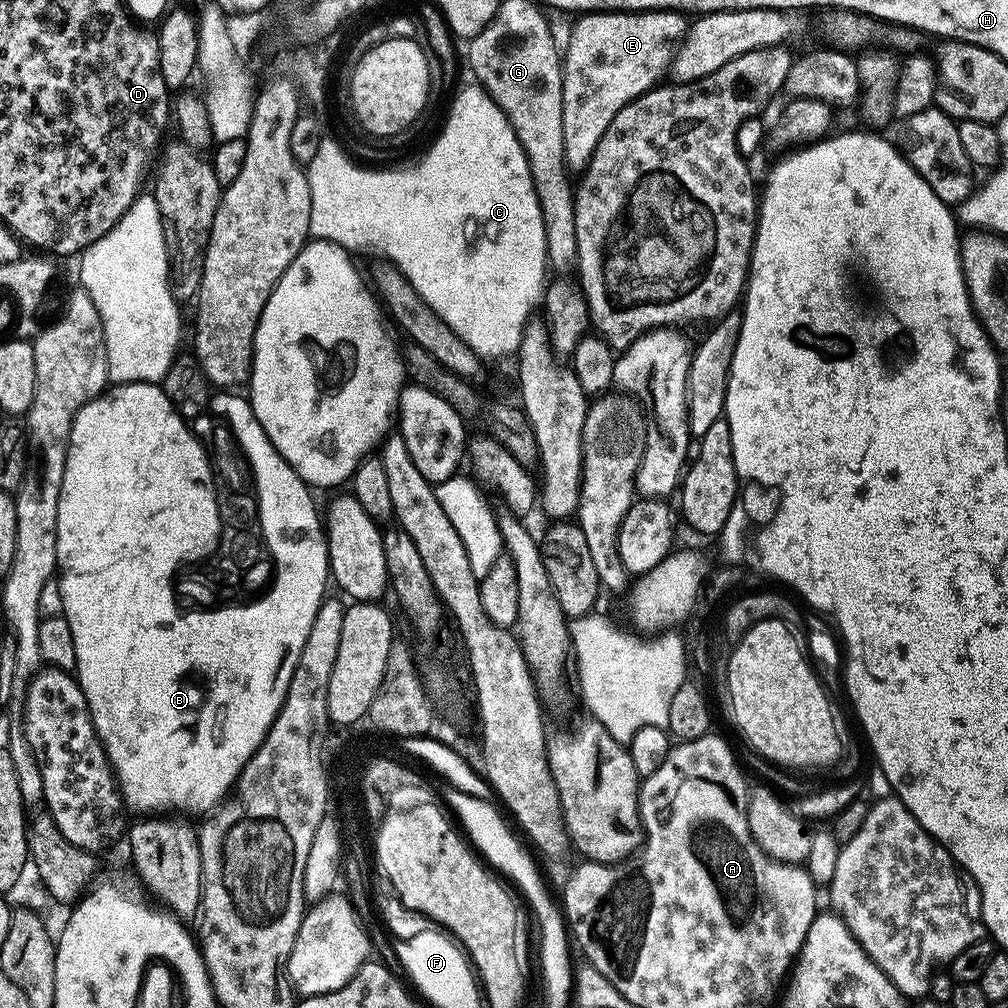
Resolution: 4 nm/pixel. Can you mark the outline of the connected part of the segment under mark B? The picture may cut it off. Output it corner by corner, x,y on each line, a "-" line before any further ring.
118,384
118,385
115,385
115,386
112,386
112,387
109,387
109,388
108,388
108,389
107,389
107,390
105,390
105,391
103,391
103,392
101,392
101,393
100,393
100,395
98,395
98,396
96,396
96,397
95,397
95,398
93,398
93,399
92,399
92,400
88,400
88,401
87,401
87,402
85,402
85,404
83,404
83,406
82,406
82,407
81,407
81,408
80,408
80,409
79,409
79,410
78,410
78,414
77,414
77,415
76,415
76,417
75,417
75,418
74,418
74,422
73,422
73,423
72,423
72,429
71,429
71,430
70,430
70,434
69,434
69,435
68,435
68,453
67,453
67,454
66,454
66,462
65,462
65,463
64,463
64,473
63,473
63,474
62,474
62,486
61,486
61,487
60,487
60,493
59,493
59,494
58,494
58,522
57,522
57,523
56,523
56,572
57,572
57,573
58,573
58,579
59,579
59,581
60,581
60,589
61,589
61,590
62,590
62,606
63,606
63,607
64,607
64,610
63,610
63,613
62,613
62,614
63,614
63,616
64,616
64,617
65,617
65,618
66,618
66,622
67,622
67,623
68,623
68,625
69,625
69,626
70,626
70,634
74,634
74,654
75,654
75,655
76,655
76,670
75,670
75,673
74,673
74,675
75,675
75,677
76,677
76,680
77,680
77,682
79,682
79,683
80,683
80,689
81,689
81,690
82,690
82,694
83,694
83,695
84,695
84,697
85,697
85,698
86,698
86,702
87,702
87,703
88,703
88,709
89,709
89,710
90,710
90,714
91,714
91,715
92,715
92,724
93,724
93,725
94,725
94,726
95,726
95,727
96,727
96,733
97,733
97,734
98,734
98,738
99,738
99,739
100,739
100,740
101,740
101,742
102,742
102,743
104,743
104,749
105,749
105,750
106,750
106,754
107,754
107,755
108,755
108,761
109,761
109,762
111,762
111,764
112,764
112,771
113,771
113,772
115,772
115,774
116,774
116,783
117,783
117,785
118,785
118,787
119,787
119,790
120,790
120,794
121,794
121,796
123,796
123,797
124,797
124,802
125,802
125,805
127,805
127,807
128,807
128,808
129,808
129,809
132,809
132,808
137,808
137,810
138,810
138,811
140,811
140,814
146,814
146,813
149,813
149,812
160,812
160,811
163,811
163,810
176,810
176,809
172,809
172,808
182,808
182,809
184,809
184,810
188,810
188,811
190,811
190,812
200,812
200,813
199,813
199,814
208,814
208,813
211,813
211,811
212,811
212,809
213,809
213,808
215,808
215,807
216,807
216,805
217,805
217,804
219,804
219,803
220,803
220,801
221,801
221,800
223,800
223,799
224,799
224,797
225,797
225,796
227,796
227,795
229,795
229,793
231,793
231,792
232,792
232,791
233,791
233,788
234,788
234,785
235,785
235,783
236,783
236,781
237,781
237,780
239,780
239,779
240,779
240,771
241,771
241,770
243,770
243,768
244,768
244,767
245,767
245,766
246,766
246,762
250,762
250,758
251,758
251,757
252,757
252,755
254,755
254,753
256,753
256,752
257,752
257,751
258,751
258,749
260,749
260,747
261,747
261,746
262,746
262,742
263,742
263,741
264,741
264,739
265,739
265,738
266,738
266,734
267,734
267,733
268,733
268,731
269,731
269,730
270,730
270,726
271,726
271,725
272,725
272,723
273,723
273,722
274,722
274,718
275,718
275,717
276,717
276,715
277,715
277,714
278,714
278,710
279,710
279,709
280,709
280,707
281,707
281,706
282,706
282,702
283,702
283,701
284,701
284,699
285,699
285,698
286,698
286,690
287,690
287,689
288,689
288,687
289,687
289,686
290,686
290,678
291,678
291,677
292,677
292,675
293,675
293,674
294,674
294,666
298,666
298,654
302,654
302,646
306,646
306,638
307,638
307,636
308,636
308,635
309,635
309,634
310,634
310,626
314,626
314,614
318,614
318,610
319,610
319,609
320,609
320,604
321,604
321,603
322,603
322,601
323,601
323,600
324,600
324,599
326,599
326,593
327,593
327,592
324,592
324,591
326,591
326,590
327,590
327,588
328,588
328,584
329,584
329,588
330,588
330,573
329,573
329,571
328,571
328,540
327,540
327,538
326,538
326,537
324,537
324,526
323,526
323,523
322,523
322,512
321,512
321,509
319,509
319,510
318,510
318,509
316,509
316,500
315,500
315,498
314,498
314,497
312,497
312,495
314,495
314,492
313,492
313,489
312,489
312,488
311,488
311,487
309,487
309,485
307,485
307,484
305,484
305,483
304,483
304,480
303,480
303,479
302,479
302,478
298,478
298,474
294,474
294,470
293,470
293,469
292,469
292,467
291,467
291,466
290,466
290,462
286,462
286,458
282,458
282,454
278,454
278,450
274,450
274,442
270,442
270,438
266,438
266,430
262,430
262,422
258,422
258,418
257,418
257,417
256,417
256,415
255,415
255,414
254,414
254,410
253,410
253,409
252,409
252,402
251,402
251,400
249,400
249,399
248,399
248,397
247,397
247,395
244,395
244,394
240,394
240,396
232,396
232,395
236,395
236,394
233,394
233,393
232,393
232,392
231,392
231,391
228,391
228,390
220,390
220,391
217,391
217,392
216,392
216,393
215,393
215,395
213,395
213,397
212,397
212,399
211,399
211,401
210,401
210,412
211,412
211,415
213,415
213,414
214,414
214,415
216,415
216,416
224,416
224,420
225,420
225,422
226,422
226,423
228,423
228,428
196,428
196,427
200,427
200,426
189,426
189,425
188,425
188,424
187,424
187,423
186,423
186,421
184,421
184,419
182,419
182,418
181,418
181,416
179,416
179,415
178,415
178,414
177,414
177,413
176,413
176,411
175,411
175,410
174,410
174,406
173,406
173,405
172,405
172,403
171,403
171,402
170,402
170,398
166,398
166,394
165,394
165,393
164,393
164,390
163,390
163,387
161,387
161,385
160,385
160,384

